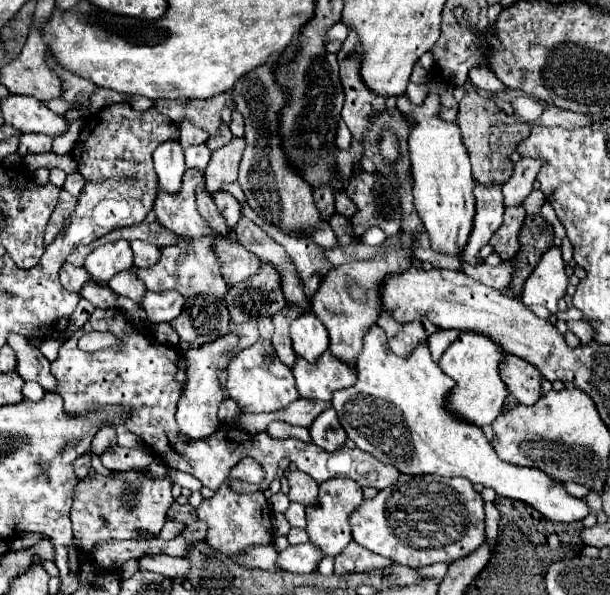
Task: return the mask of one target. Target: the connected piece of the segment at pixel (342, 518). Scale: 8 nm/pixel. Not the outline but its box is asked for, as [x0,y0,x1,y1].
[305,476,363,558]

